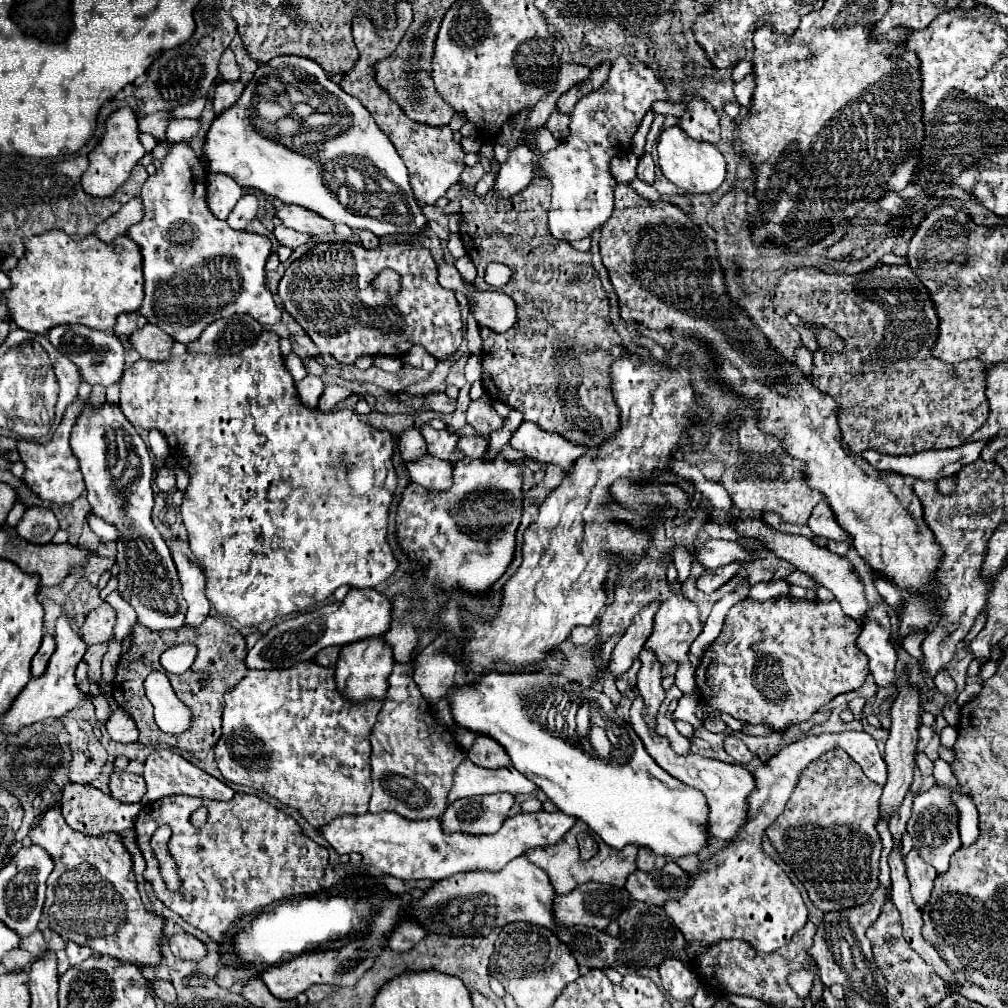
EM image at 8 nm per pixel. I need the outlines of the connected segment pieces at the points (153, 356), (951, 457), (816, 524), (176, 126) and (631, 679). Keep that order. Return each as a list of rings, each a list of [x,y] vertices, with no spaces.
[[[153,324],[137,328],[137,332],[129,336],[129,342],[139,352],[139,356],[149,360],[165,360],[165,356],[171,354],[173,346],[173,340],[169,340],[169,336],[165,336],[165,332]]]
[[[965,442],[965,444],[957,446],[957,448],[929,450],[929,452],[913,454],[913,456],[889,456],[889,454],[881,454],[877,450],[865,450],[861,456],[865,456],[865,460],[869,464],[873,464],[881,472],[897,472],[901,476],[913,476],[913,478],[921,478],[921,480],[939,480],[943,476],[953,476],[963,466],[975,462],[979,458],[983,446],[985,446],[985,442],[981,442],[981,444],[969,444],[969,442]]]
[[[821,500],[813,508],[813,512],[811,512],[809,520],[807,520],[807,526],[811,528],[813,536],[823,536],[823,538],[835,540],[835,542],[849,540],[849,534],[837,524],[837,520],[835,520],[829,504],[825,504],[825,500]]]
[[[171,120],[165,132],[165,138],[171,144],[187,142],[197,134],[197,130],[199,130],[199,120]]]
[[[633,660],[633,664],[631,664],[631,668],[627,670],[627,672],[623,672],[621,674],[621,678],[617,680],[617,688],[619,688],[619,692],[627,692],[627,690],[631,690],[633,688],[633,684],[637,684],[637,672],[639,672],[639,668],[641,668],[641,662],[639,660]]]

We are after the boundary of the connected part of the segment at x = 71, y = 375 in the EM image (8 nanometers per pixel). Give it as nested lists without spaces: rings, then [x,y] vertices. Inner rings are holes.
[[[13,326],[11,332],[9,332],[9,340],[7,342],[17,342],[17,340],[35,340],[49,354],[51,368],[53,368],[55,378],[59,382],[59,400],[57,400],[57,418],[55,418],[55,422],[59,424],[61,418],[63,418],[63,412],[65,412],[67,404],[71,404],[77,398],[77,388],[81,386],[81,376],[77,372],[77,366],[71,364],[69,358],[61,356],[61,352],[57,352],[51,346],[51,342],[47,340],[47,336],[31,336],[29,332],[21,332],[19,328]],[[11,336],[15,336],[15,340],[11,340]]]

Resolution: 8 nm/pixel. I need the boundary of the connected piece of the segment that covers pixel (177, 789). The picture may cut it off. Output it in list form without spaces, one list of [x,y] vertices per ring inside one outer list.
[[[165,748],[161,750],[153,750],[147,760],[145,760],[145,772],[143,772],[143,780],[147,784],[147,794],[143,796],[143,802],[153,802],[157,798],[163,796],[171,796],[171,794],[185,794],[185,796],[197,796],[197,798],[209,798],[209,800],[231,800],[233,798],[233,790],[223,784],[221,780],[213,778],[211,774],[203,772],[201,768],[193,766],[189,760],[185,760],[181,754],[177,752],[169,752]]]

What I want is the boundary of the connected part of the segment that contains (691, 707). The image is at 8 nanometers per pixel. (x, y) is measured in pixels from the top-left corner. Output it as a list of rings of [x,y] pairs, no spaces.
[[[684,694],[678,702],[678,707],[673,713],[674,719],[686,720],[694,728],[704,726],[703,721],[697,718],[695,712],[699,701],[695,694]]]

